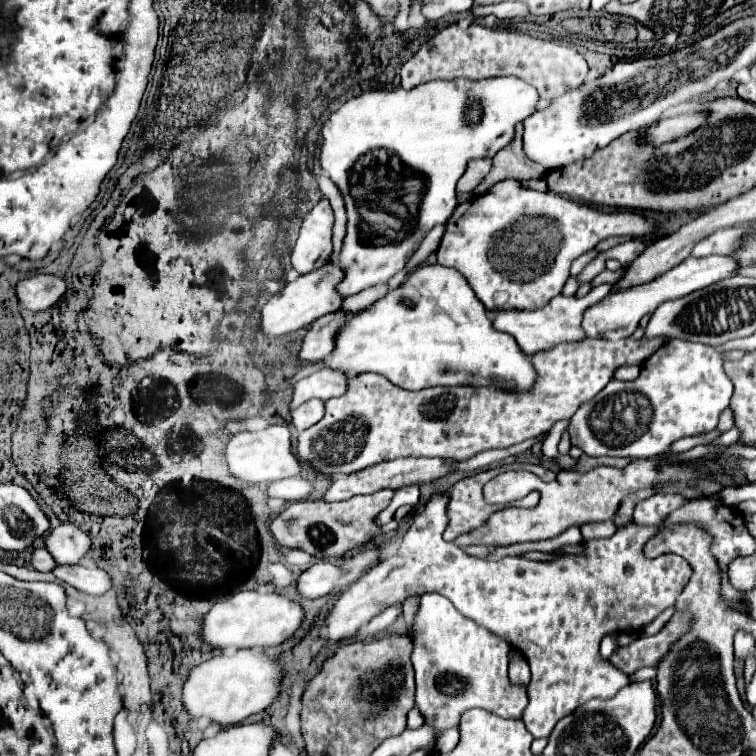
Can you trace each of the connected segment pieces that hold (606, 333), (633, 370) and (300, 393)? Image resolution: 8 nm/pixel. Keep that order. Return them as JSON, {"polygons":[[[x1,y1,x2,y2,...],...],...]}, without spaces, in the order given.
{"polygons":[[[708,255,708,257,700,257,700,259,688,257,680,265,676,265,674,269,652,279,650,283,642,283,642,285,634,285,634,287,628,287,622,291,614,291,608,297,604,297,602,301,598,301,596,305,588,307,584,311,582,327,584,327,584,331,588,331,588,337,604,337,604,339,630,337,636,331,640,319,648,313,656,311,656,307,662,305,664,301,686,297,694,291,710,287,722,279,734,277,738,273,738,269,740,269,740,263,734,257,724,257,724,255]],[[620,367,618,371,616,371,616,375,614,375,614,379,620,379,620,381,634,381,636,377,638,377,638,373,640,373,640,367]],[[324,367,296,383,290,409,298,407,298,403,304,403,314,397,322,399,322,401,340,397,346,393,346,389,348,389,348,375,344,371,330,371,330,367]]]}

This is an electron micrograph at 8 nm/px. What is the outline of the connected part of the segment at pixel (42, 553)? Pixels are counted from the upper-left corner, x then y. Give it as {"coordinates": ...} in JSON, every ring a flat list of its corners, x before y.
{"coordinates":[[40,547,32,553,32,567,42,571,42,573,50,573,54,567,56,567,56,561,54,557,48,553,46,547]]}

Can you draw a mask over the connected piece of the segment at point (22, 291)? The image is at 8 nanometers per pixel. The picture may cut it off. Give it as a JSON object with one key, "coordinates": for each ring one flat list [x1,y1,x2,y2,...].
{"coordinates":[[32,275,28,279,22,279,16,285,18,301,24,309,30,311,42,311,52,307,68,289,68,283,64,277,58,275]]}

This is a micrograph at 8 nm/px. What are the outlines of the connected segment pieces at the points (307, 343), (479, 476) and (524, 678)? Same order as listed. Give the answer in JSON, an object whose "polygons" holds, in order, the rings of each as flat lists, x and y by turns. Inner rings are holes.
{"polygons":[[[346,311,328,313,328,315,316,319,310,325,310,329,308,329,308,333,302,341,300,359,304,363,314,363,314,361,326,359,334,351,336,335,338,335,338,331,340,331,340,327,344,325,346,319,348,319]],[[512,463,512,465,504,465,490,469,490,471,480,471,472,475,472,477,466,477,466,479,458,481,458,483,452,487,452,491,450,491,450,503,448,503,448,519,450,519,450,521,448,521,448,527,446,527,446,531,444,531,444,539,446,539,446,541,456,541,456,537,460,537,462,533,470,533,470,531,486,525,488,517,490,517,494,511,498,511,500,505,490,505,490,503,486,503,486,501,482,499,482,487,484,487,486,481,490,481,492,477,496,477,509,469,526,469,526,471,532,471,532,473,538,475,542,481,552,481,552,479,556,479,556,473,550,471,550,469,546,469,546,467,542,467,542,465]],[[524,657,511,659,508,673,512,685,516,683,516,685,526,687,526,683,528,683,528,679,530,679,530,667,527,660]]]}

